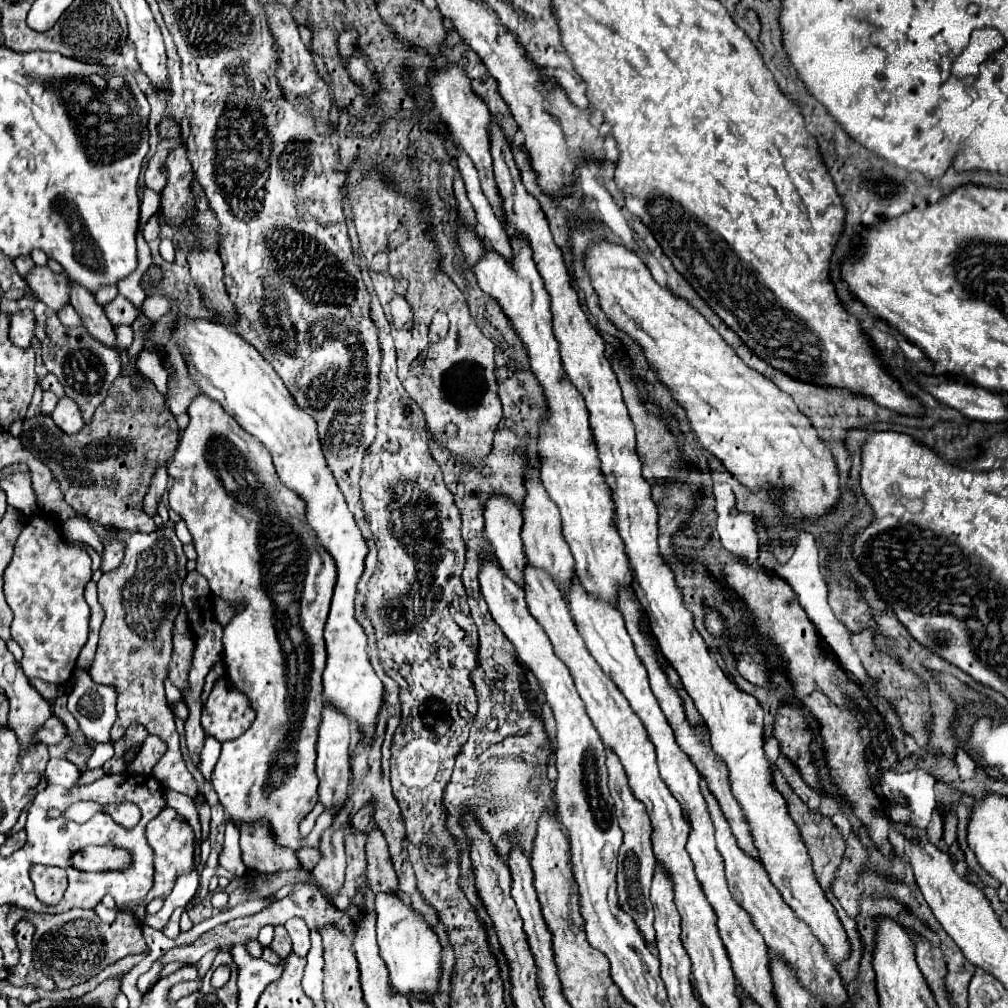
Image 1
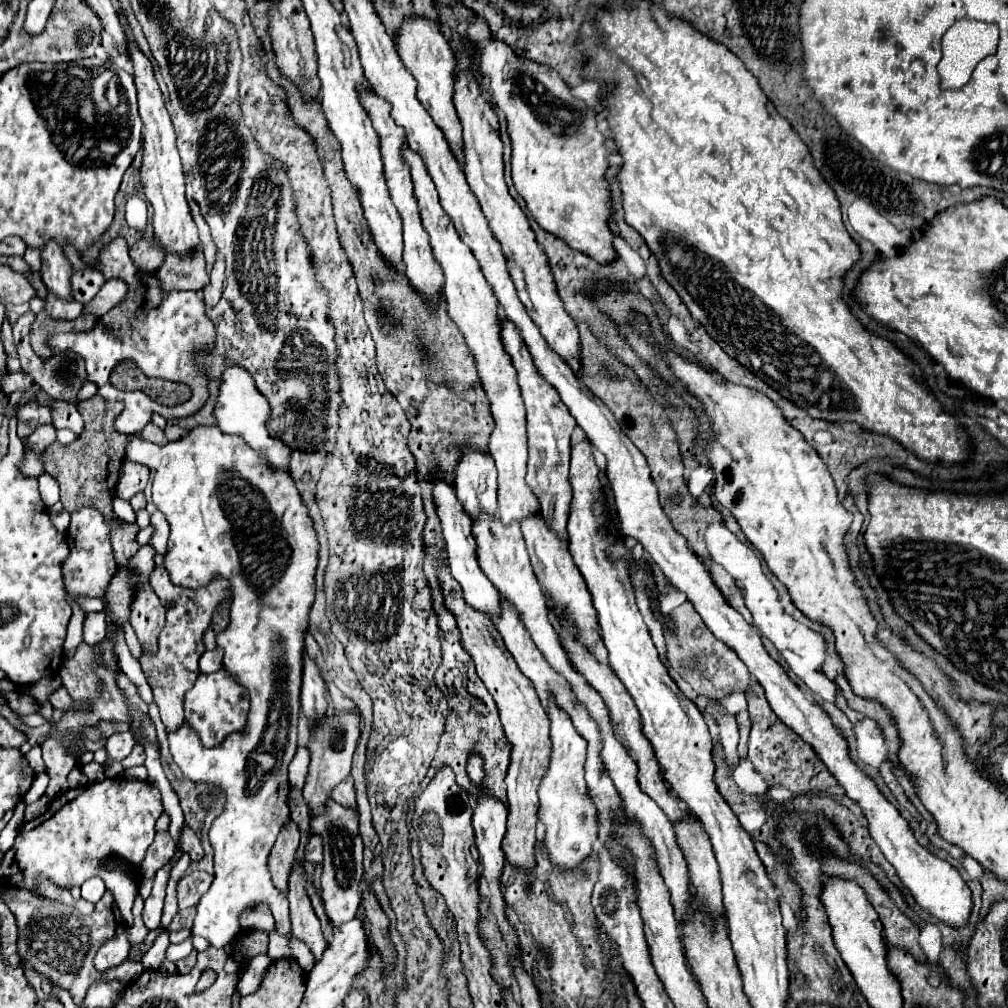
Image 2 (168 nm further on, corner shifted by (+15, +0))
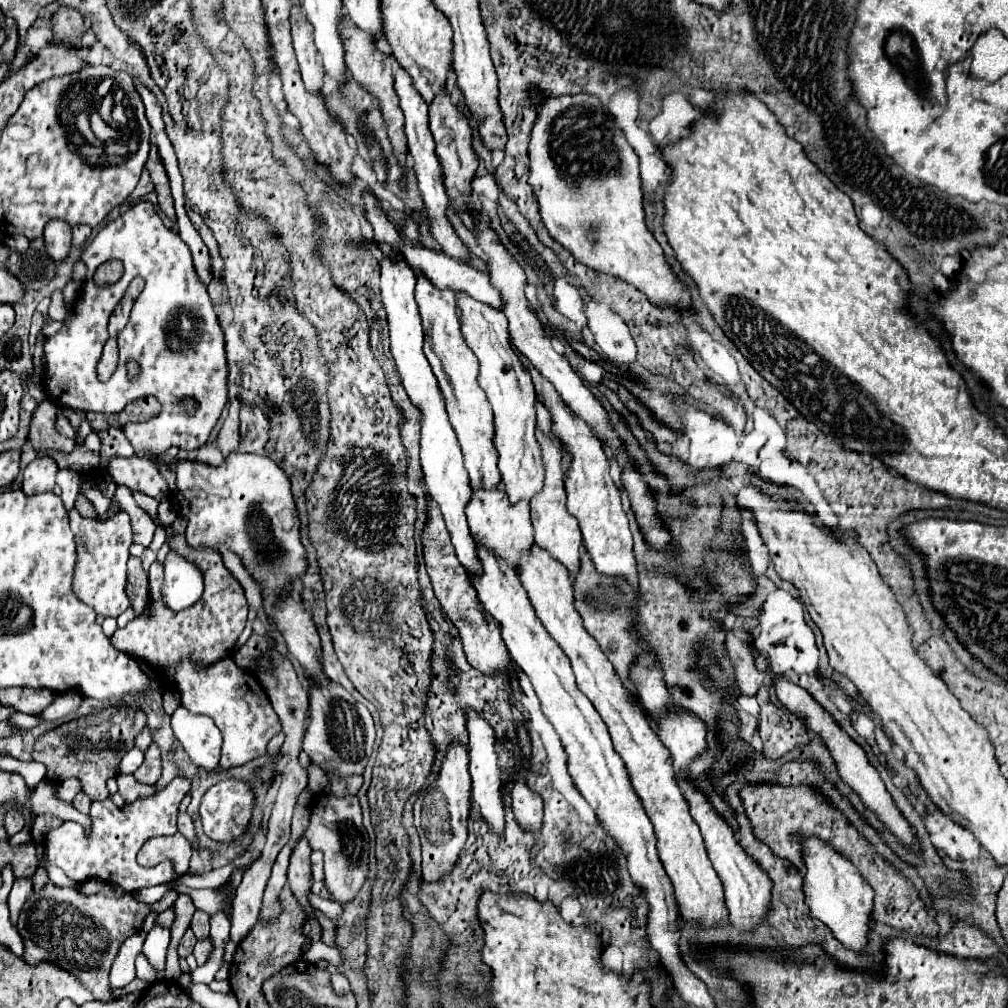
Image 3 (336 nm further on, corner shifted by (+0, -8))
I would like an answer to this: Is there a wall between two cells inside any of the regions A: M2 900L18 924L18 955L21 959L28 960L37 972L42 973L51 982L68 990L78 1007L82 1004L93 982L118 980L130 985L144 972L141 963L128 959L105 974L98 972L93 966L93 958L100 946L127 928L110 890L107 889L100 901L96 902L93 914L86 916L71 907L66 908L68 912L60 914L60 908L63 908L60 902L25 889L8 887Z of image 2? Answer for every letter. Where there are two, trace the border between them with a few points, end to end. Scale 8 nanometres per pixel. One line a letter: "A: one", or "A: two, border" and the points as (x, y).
A: one

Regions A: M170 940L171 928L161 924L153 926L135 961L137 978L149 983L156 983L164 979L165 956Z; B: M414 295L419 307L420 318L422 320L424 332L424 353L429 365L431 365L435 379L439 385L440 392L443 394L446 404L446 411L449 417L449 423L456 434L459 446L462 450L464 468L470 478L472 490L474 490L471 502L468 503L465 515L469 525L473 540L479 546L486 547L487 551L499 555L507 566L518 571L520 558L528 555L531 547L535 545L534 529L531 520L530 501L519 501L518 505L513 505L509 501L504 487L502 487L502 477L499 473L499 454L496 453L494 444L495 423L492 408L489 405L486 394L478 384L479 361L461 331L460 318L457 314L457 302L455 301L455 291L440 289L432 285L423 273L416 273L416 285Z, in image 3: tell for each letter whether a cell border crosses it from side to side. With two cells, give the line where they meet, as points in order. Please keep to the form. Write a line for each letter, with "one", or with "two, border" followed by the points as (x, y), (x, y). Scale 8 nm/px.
A: two, border (142, 950), (142, 953), (157, 971), (157, 981)
B: two, border (501, 487), (487, 490), (474, 491)

